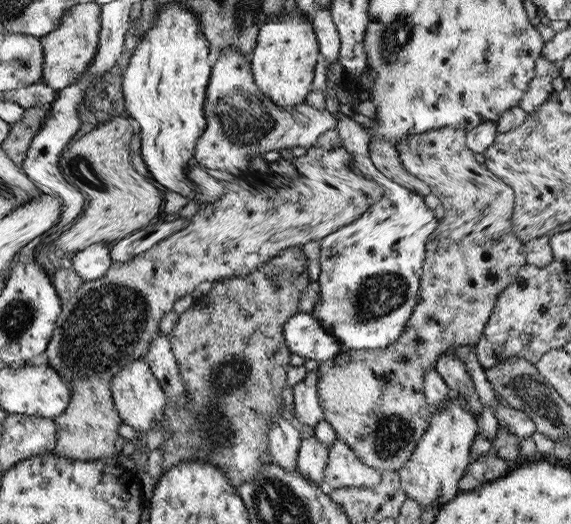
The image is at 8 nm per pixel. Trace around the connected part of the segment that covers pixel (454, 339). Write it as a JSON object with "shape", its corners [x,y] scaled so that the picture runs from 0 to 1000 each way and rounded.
{"shape":[[[790,240],[720,260],[716,267],[706,267],[706,271],[692,275],[692,282],[699,288],[699,303],[702,303],[709,324],[744,347],[755,359],[757,368],[764,376],[769,376],[771,389],[767,393],[776,395],[779,401],[779,410],[776,418],[769,420],[762,448],[755,450],[755,456],[748,464],[746,502],[739,511],[737,561],[732,565],[732,584],[725,588],[725,595],[718,603],[709,630],[704,634],[702,647],[681,662],[667,664],[667,668],[643,666],[632,670],[625,666],[604,666],[587,687],[560,693],[552,706],[557,712],[557,756],[562,760],[564,779],[569,782],[571,803],[583,811],[592,836],[611,849],[611,855],[625,868],[625,876],[634,885],[648,889],[650,895],[662,895],[671,903],[697,901],[713,884],[713,878],[720,874],[727,859],[730,859],[732,847],[739,844],[741,830],[748,824],[748,815],[755,813],[755,792],[758,786],[751,767],[746,763],[744,752],[744,729],[751,700],[762,698],[767,685],[783,668],[790,668],[790,664],[800,658],[832,660],[839,653],[839,647],[849,637],[851,618],[865,595],[865,586],[870,584],[874,565],[877,565],[881,553],[905,532],[907,519],[914,510],[925,504],[921,464],[916,458],[909,458],[909,452],[902,450],[900,441],[900,361],[886,345],[881,345],[877,338],[872,338],[869,330],[860,332],[858,323],[842,317],[832,305],[828,286],[816,275],[816,256],[809,246]]]}

